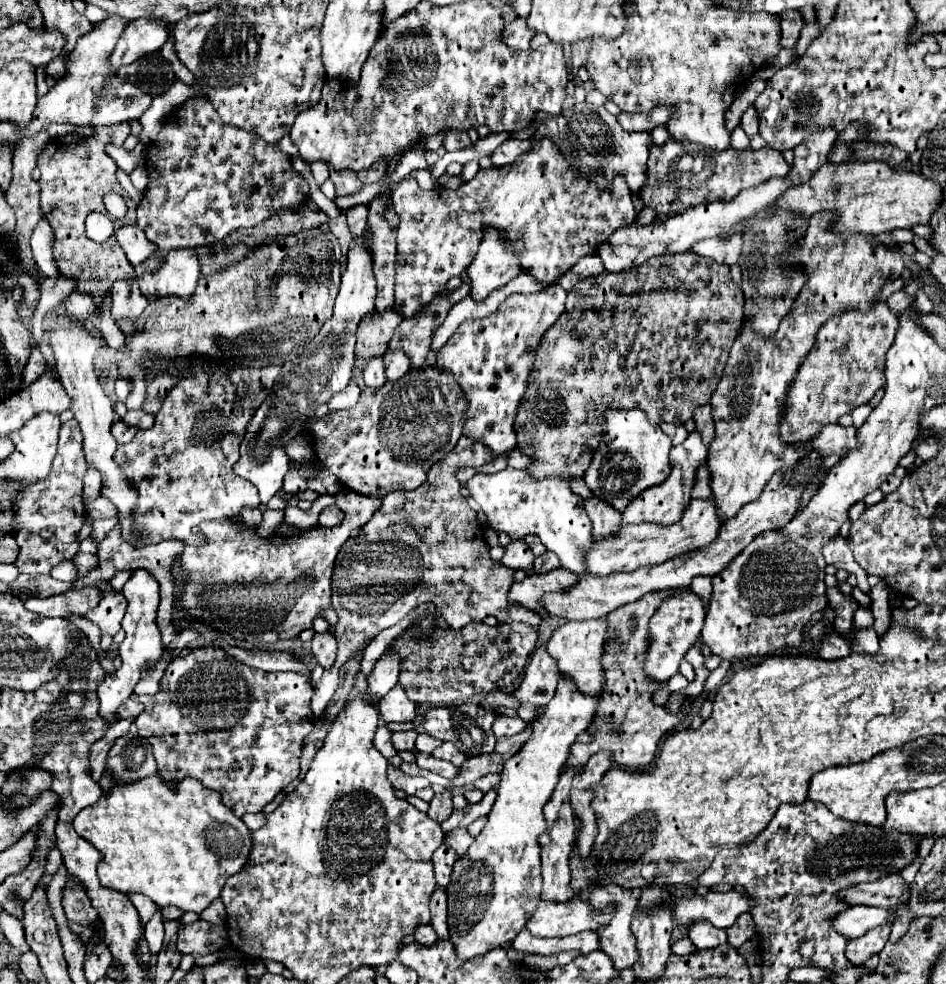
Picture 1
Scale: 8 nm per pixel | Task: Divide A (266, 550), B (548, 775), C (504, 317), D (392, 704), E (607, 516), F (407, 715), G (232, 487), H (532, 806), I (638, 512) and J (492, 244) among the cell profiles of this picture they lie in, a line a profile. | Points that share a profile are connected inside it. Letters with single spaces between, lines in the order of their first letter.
A
B H
C
D F
E
G
I
J

